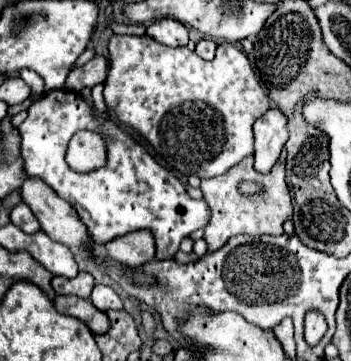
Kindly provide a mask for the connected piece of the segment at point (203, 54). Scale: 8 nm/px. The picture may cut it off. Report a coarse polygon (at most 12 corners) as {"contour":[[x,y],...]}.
{"contour":[[200,40],[196,54],[204,60],[214,58],[216,42]]}

